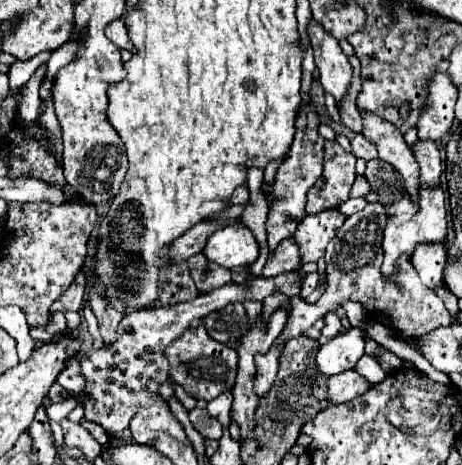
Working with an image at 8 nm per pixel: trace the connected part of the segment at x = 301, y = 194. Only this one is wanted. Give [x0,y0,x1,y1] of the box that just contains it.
[266,105,324,249]

